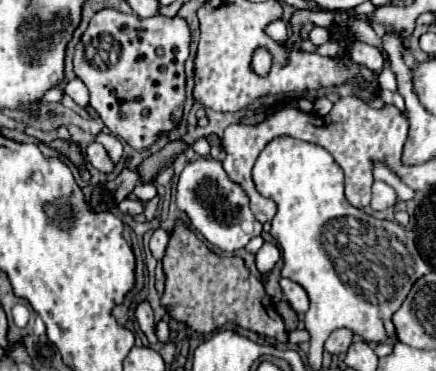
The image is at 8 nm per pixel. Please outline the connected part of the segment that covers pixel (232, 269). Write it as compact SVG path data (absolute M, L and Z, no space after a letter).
M182 220L176 222L170 234L162 266L166 274L162 304L174 320L186 322L192 330L200 334L208 334L228 322L234 322L260 336L286 342L288 334L280 314L276 312L272 300L266 296L262 282L250 274L244 260L236 256L222 258L214 254Z

